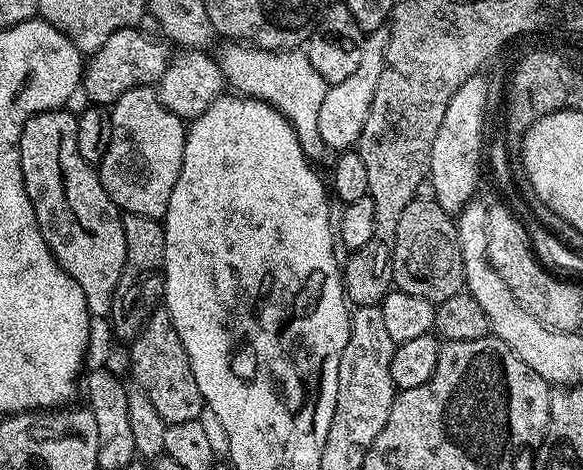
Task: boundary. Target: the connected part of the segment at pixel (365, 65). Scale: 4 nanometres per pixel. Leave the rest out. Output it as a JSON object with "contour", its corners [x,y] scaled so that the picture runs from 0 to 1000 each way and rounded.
{"contour":[[[645,64],[630,74],[614,145],[607,145],[607,155],[593,162],[593,170],[564,181],[559,213],[552,213],[552,232],[545,236],[545,281],[563,309],[564,321],[588,323],[616,304],[635,230],[647,215],[648,162],[655,162],[659,104],[664,91],[666,77],[659,64]]]}

